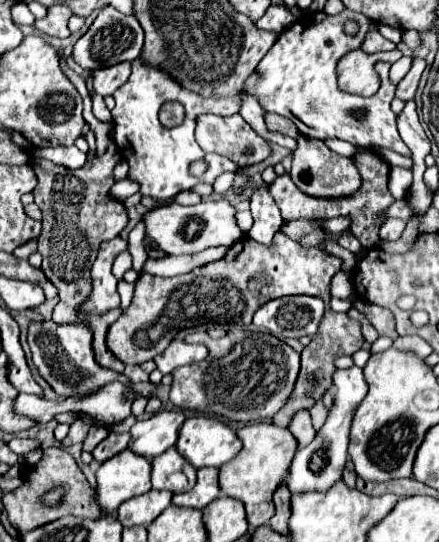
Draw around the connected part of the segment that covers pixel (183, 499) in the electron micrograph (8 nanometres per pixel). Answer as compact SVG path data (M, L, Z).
M204 467L198 469L198 481L190 491L176 493L172 497L172 503L178 507L192 507L192 509L204 509L210 501L220 497L220 483L218 483L218 469Z

